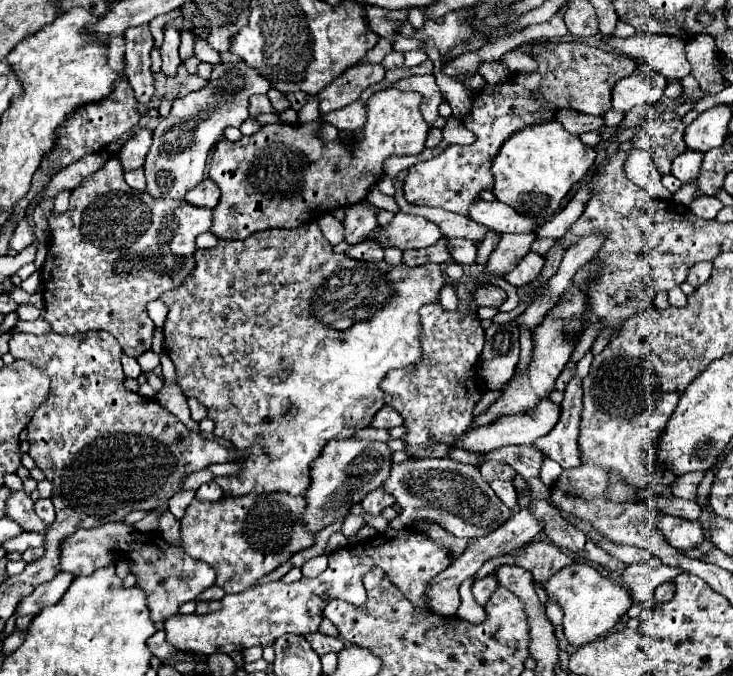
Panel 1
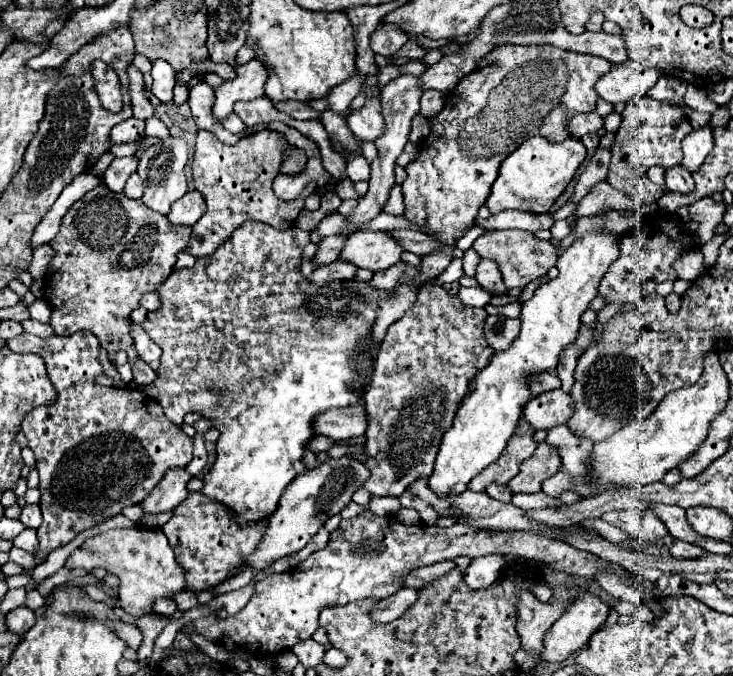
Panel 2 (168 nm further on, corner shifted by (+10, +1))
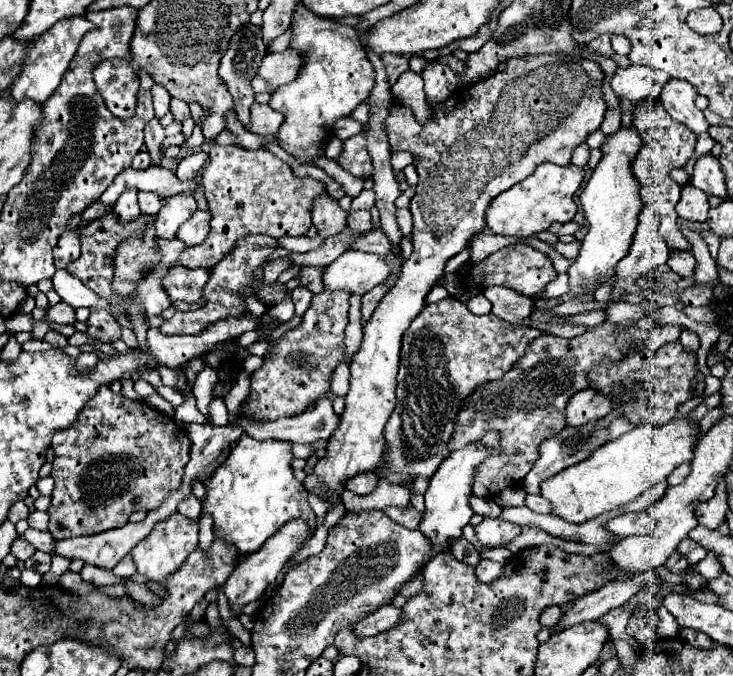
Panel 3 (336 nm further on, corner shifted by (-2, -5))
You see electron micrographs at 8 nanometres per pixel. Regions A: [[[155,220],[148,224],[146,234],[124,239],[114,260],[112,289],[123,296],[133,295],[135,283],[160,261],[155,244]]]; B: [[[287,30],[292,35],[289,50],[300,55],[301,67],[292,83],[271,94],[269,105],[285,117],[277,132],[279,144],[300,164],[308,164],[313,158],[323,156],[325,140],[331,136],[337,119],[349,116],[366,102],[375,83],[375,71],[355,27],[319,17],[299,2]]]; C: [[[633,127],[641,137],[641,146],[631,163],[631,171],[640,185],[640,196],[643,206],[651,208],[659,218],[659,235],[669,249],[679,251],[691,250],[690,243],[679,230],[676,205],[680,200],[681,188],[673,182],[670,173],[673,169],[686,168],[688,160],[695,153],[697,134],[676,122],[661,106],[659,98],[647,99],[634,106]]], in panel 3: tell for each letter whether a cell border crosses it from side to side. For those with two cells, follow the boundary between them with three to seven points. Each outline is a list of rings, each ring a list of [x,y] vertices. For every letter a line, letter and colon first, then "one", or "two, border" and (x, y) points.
A: one
B: one
C: one

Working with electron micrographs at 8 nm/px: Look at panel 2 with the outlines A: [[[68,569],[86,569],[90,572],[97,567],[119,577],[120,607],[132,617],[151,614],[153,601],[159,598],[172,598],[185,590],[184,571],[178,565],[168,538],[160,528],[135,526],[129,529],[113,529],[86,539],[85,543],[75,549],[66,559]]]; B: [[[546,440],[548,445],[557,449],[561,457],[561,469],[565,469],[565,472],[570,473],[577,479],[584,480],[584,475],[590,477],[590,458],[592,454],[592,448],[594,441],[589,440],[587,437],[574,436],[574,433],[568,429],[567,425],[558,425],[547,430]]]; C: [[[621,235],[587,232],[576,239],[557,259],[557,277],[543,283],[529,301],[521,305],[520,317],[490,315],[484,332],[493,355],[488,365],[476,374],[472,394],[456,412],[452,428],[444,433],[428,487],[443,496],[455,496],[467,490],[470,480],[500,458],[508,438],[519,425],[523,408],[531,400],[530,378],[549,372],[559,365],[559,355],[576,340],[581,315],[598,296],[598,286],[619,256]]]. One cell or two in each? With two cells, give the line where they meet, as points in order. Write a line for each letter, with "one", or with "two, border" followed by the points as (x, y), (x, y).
A: one
B: one
C: two, border (519, 317), (520, 327), (518, 334), (506, 348), (493, 352)

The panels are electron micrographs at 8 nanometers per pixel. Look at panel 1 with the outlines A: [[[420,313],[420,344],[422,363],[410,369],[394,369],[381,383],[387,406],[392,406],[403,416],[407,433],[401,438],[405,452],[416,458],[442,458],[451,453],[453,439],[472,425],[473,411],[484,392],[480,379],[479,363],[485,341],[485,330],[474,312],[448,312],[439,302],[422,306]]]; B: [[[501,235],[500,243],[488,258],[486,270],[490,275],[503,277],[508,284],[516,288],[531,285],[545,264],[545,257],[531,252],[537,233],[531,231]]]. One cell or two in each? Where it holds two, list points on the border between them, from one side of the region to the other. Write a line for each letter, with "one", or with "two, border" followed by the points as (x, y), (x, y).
A: one
B: two, border (530, 251), (515, 264), (502, 276)

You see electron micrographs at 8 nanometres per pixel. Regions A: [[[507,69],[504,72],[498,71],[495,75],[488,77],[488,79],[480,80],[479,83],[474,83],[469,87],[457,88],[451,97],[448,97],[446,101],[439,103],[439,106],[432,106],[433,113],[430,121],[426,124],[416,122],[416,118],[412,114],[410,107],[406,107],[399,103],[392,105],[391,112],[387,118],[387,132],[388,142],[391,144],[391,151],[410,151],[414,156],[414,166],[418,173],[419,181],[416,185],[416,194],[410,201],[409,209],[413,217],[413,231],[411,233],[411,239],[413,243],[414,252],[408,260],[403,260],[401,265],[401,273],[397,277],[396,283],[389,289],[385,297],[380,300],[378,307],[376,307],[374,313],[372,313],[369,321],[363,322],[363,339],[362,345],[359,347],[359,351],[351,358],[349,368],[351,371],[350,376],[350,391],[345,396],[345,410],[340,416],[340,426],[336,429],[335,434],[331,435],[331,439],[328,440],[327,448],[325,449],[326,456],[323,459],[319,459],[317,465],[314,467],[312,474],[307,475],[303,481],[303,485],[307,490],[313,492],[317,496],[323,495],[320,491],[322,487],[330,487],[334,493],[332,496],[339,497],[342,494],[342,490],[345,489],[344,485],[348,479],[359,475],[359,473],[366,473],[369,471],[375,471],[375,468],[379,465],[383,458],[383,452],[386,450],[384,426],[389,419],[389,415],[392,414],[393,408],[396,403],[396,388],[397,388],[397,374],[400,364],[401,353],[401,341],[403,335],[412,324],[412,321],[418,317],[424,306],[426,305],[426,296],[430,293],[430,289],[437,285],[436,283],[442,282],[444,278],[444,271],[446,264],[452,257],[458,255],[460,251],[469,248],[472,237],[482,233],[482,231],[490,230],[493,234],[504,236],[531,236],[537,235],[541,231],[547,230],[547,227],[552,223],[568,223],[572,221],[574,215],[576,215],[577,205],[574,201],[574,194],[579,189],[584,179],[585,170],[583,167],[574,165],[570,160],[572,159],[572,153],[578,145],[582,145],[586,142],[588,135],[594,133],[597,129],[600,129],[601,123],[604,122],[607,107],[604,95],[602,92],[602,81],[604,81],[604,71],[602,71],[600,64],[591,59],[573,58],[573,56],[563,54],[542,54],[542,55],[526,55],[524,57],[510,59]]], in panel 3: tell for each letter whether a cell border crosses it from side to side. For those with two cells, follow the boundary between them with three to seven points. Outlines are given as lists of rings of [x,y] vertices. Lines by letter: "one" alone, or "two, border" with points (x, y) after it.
A: two, border (570, 163), (541, 162), (515, 185), (500, 192), (486, 209), (487, 229)

